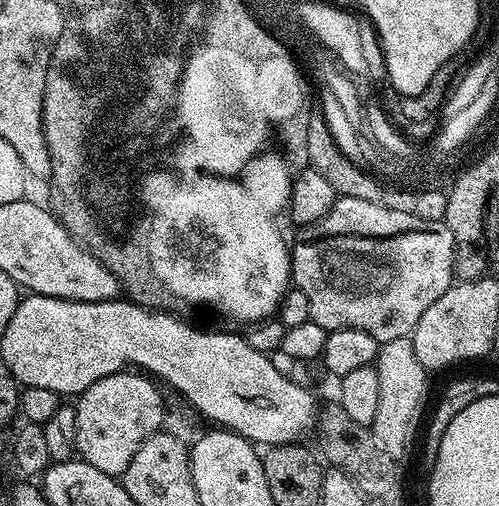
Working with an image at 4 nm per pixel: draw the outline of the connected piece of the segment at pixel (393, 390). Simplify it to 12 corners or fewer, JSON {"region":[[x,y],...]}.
{"region":[[409,336],[378,347],[371,431],[393,460],[408,454],[430,373]]}

